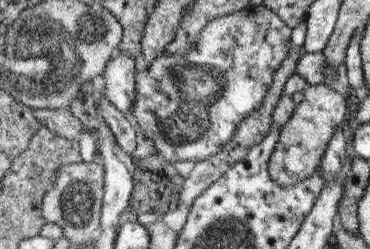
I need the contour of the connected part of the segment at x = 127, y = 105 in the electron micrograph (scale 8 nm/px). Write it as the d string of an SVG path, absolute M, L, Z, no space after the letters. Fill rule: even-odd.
M122 53L122 57L114 57L106 63L104 73L106 73L104 99L108 99L126 117L132 115L136 101L136 73L138 73L134 67L134 59Z

